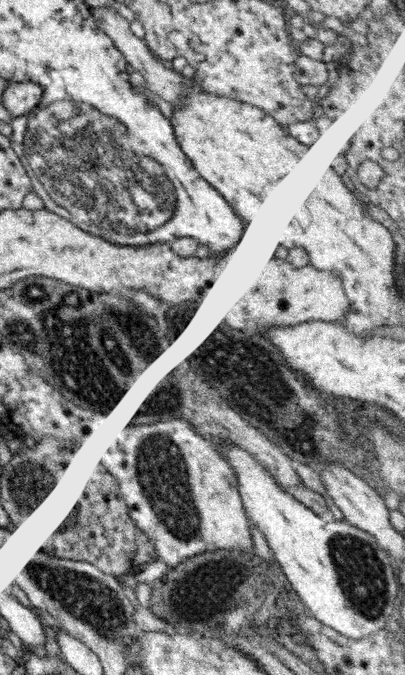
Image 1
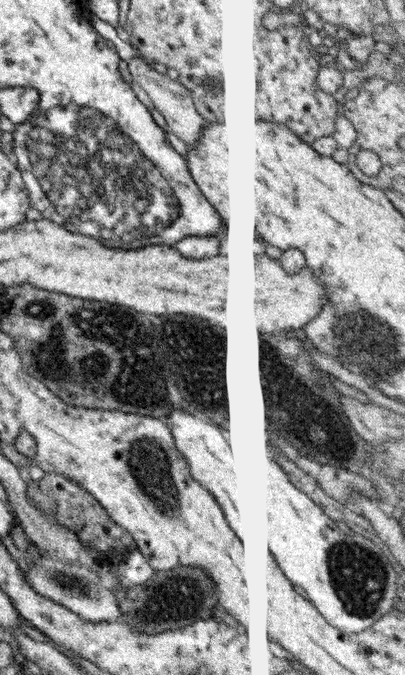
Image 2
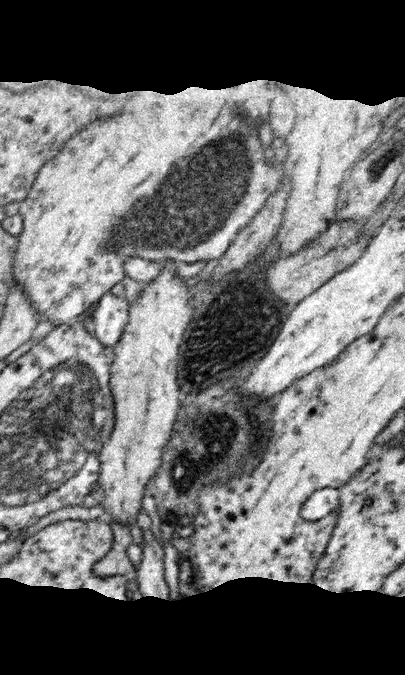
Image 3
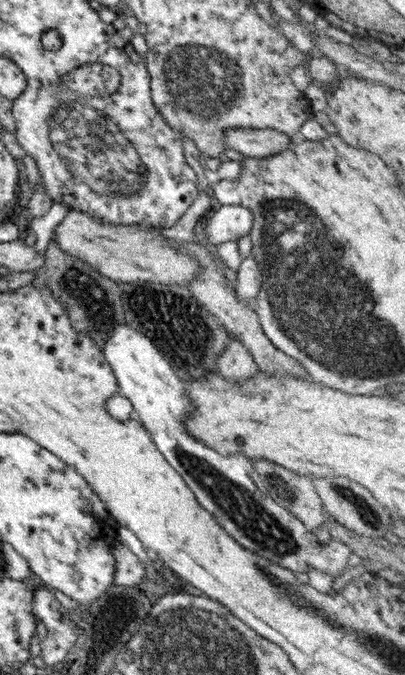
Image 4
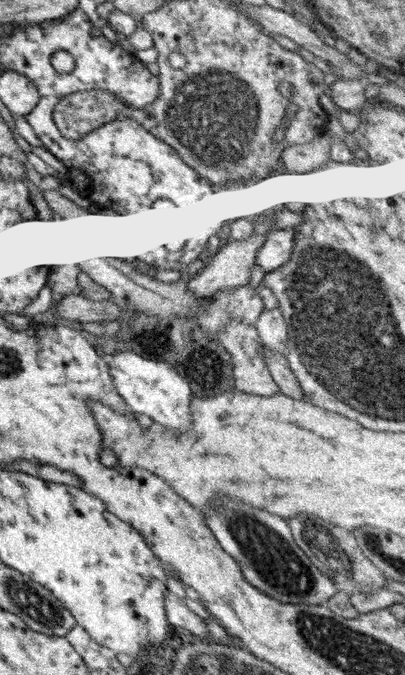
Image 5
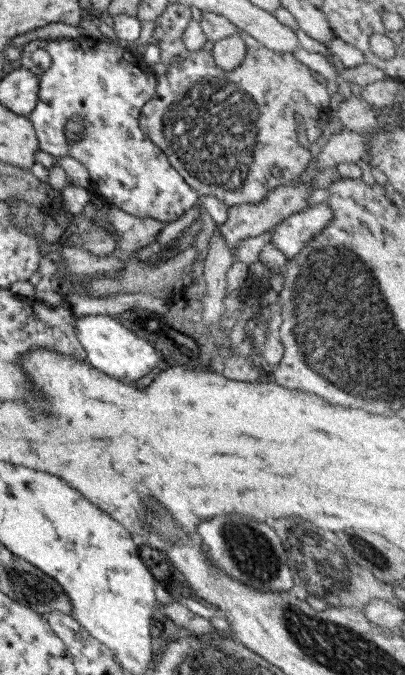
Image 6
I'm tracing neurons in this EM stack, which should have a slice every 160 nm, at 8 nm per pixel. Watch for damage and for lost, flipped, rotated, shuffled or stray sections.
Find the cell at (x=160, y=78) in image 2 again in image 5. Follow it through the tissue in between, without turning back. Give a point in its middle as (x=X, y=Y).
(x=300, y=158)

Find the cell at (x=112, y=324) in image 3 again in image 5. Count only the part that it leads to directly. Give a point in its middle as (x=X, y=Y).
(x=277, y=250)

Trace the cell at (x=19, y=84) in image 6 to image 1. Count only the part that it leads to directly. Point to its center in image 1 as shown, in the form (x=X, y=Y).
(x=19, y=98)

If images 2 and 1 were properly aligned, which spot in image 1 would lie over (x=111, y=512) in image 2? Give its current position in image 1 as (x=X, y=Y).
(x=122, y=517)

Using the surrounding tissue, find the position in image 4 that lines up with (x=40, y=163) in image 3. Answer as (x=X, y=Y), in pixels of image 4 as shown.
(x=368, y=156)

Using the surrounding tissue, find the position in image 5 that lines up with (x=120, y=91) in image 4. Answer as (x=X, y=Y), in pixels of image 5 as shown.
(x=135, y=113)

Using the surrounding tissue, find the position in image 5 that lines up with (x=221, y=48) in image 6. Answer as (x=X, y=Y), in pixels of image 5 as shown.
(x=218, y=42)

